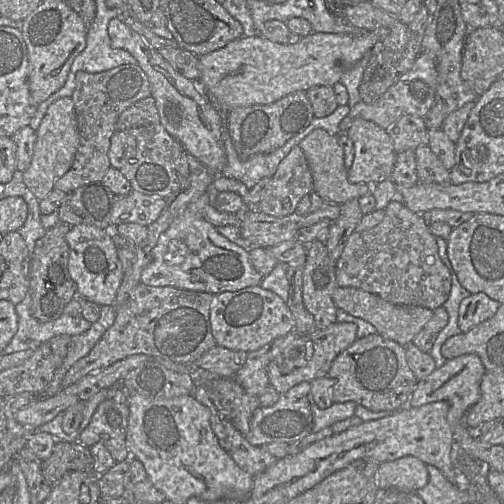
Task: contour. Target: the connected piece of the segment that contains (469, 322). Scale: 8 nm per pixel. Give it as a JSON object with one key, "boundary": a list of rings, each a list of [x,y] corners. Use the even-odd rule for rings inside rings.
{"boundary":[[[481,292],[464,298],[459,307],[458,325],[461,332],[466,333],[493,317],[500,305],[501,303]]]}

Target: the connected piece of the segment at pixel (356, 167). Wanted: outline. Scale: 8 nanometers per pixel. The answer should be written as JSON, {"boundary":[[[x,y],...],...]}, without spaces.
{"boundary":[[[357,118],[346,134],[354,146],[353,163],[347,173],[349,182],[373,187],[391,179],[397,153],[386,130],[371,121]]]}

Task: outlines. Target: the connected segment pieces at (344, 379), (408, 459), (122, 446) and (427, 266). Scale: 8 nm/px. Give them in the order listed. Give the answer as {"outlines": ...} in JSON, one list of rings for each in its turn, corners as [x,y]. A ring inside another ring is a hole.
{"outlines":[[[[378,333],[358,338],[342,351],[331,364],[328,377],[334,381],[331,388],[332,402],[353,401],[372,411],[389,412],[408,406],[418,382],[407,361],[405,346]]],[[[404,456],[379,464],[377,484],[379,489],[416,492],[429,480],[426,464],[414,456]]],[[[106,398],[97,407],[88,426],[81,432],[79,442],[92,447],[102,441],[116,462],[130,460],[126,446],[129,408],[126,403],[117,403]]],[[[392,201],[385,208],[385,216],[378,225],[350,235],[336,262],[336,282],[340,287],[355,287],[378,295],[392,304],[421,306],[433,311],[447,301],[452,279],[439,257],[436,236],[430,232],[422,215],[410,211],[404,203]]]]}

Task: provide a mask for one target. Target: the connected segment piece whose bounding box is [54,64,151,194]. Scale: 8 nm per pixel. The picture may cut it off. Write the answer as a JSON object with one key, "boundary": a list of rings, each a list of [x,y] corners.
{"boundary":[[[138,64],[121,65],[100,73],[79,71],[72,94],[79,132],[79,147],[71,168],[55,182],[54,189],[67,194],[92,182],[102,182],[111,167],[109,149],[120,114],[133,103],[151,96],[151,85]]]}

